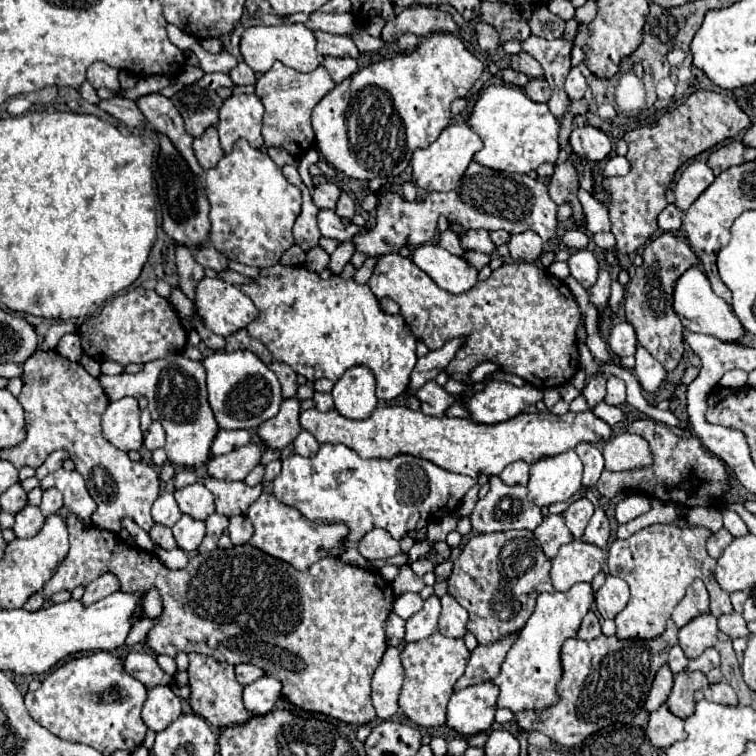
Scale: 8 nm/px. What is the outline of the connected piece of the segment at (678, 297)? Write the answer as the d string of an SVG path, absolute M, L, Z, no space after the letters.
M691 267L689 271L685 271L679 281L675 283L675 295L673 295L673 309L679 315L681 323L685 329L693 331L693 333L705 333L705 335L713 335L721 341L727 343L739 343L745 335L745 329L741 325L741 321L737 319L737 315L733 313L733 309L713 293L707 277L701 273L699 267Z

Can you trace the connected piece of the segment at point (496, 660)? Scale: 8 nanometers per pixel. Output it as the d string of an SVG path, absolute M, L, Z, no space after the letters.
M513 633L509 637L503 637L501 641L495 641L489 645L477 645L477 649L471 653L471 659L467 663L463 677L455 683L455 691L467 685L475 685L475 683L497 677L497 673L501 671L501 661L505 661L507 651L517 641L517 637L519 633L517 635Z

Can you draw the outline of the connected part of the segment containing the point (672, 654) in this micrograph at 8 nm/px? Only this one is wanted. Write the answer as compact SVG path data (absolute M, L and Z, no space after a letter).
M673 645L673 647L669 649L669 659L667 659L667 663L669 663L669 667L671 667L673 673L685 671L687 661L689 661L689 659L685 657L685 653L683 653L683 649L681 649L679 645Z

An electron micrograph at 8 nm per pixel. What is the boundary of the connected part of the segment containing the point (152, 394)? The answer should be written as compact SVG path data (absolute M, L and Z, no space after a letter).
M169 353L163 359L155 359L143 365L143 369L135 375L121 373L121 375L103 375L99 377L105 395L109 401L119 399L119 387L135 387L133 397L147 397L149 411L155 421L161 421L167 441L165 453L171 463L175 465L189 465L197 467L209 459L209 447L213 437L219 431L219 425L213 417L213 411L207 403L207 389L205 389L205 367L201 361L187 359L181 353Z

